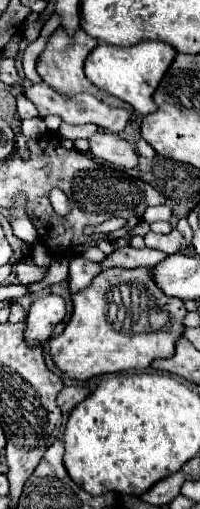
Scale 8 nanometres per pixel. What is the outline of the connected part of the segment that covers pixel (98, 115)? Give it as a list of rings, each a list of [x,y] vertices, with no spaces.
[[[34,83],[34,85],[30,85],[30,87],[24,89],[24,95],[36,105],[36,109],[40,111],[42,117],[46,117],[46,115],[58,115],[58,117],[62,117],[62,121],[66,121],[70,125],[94,123],[94,125],[98,125],[102,129],[120,133],[126,127],[126,123],[130,121],[130,109],[126,109],[126,107],[110,107],[104,101],[96,99],[94,95],[90,95],[88,91],[82,91],[80,95],[62,95],[62,93],[54,91],[46,83]]]

